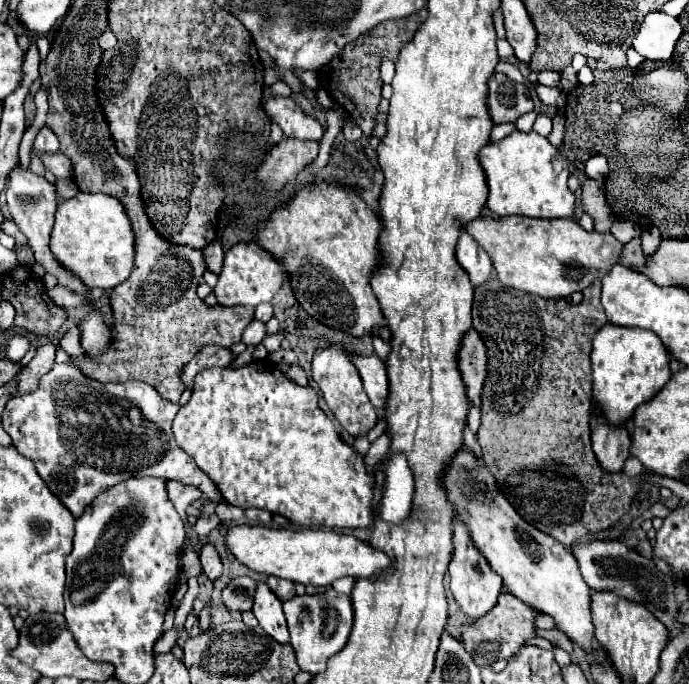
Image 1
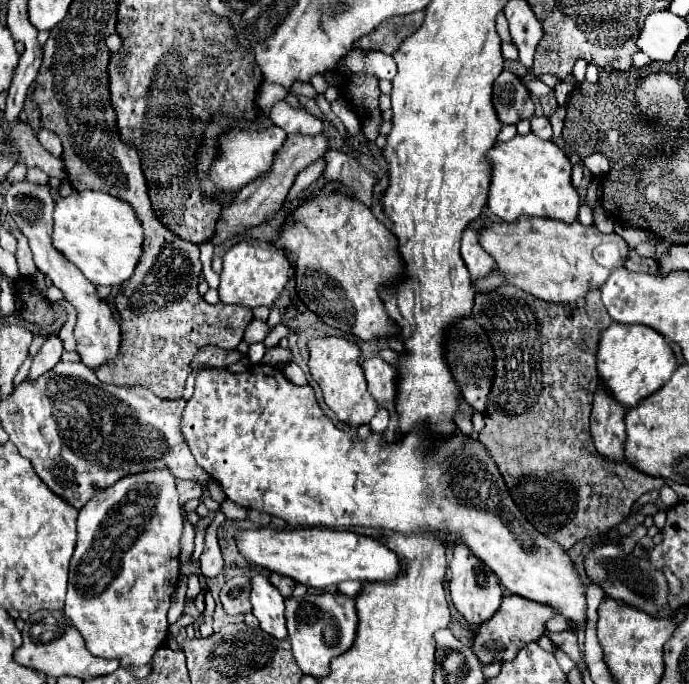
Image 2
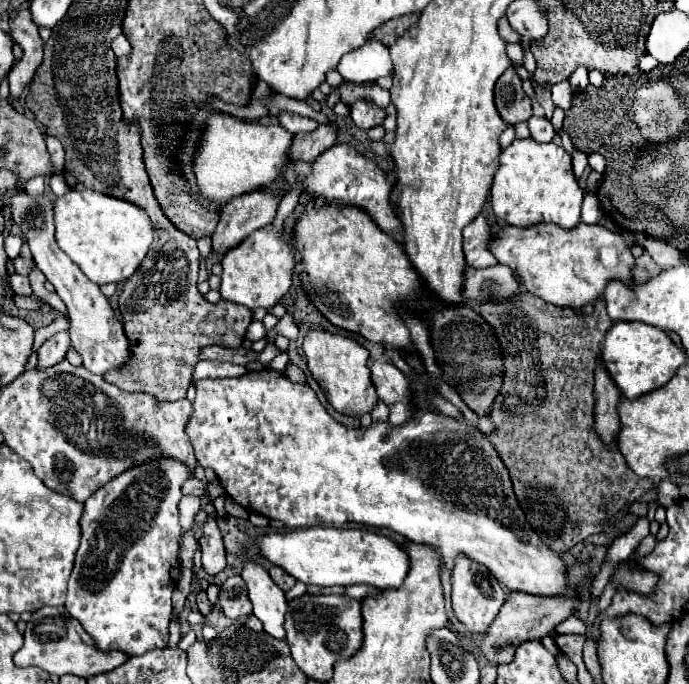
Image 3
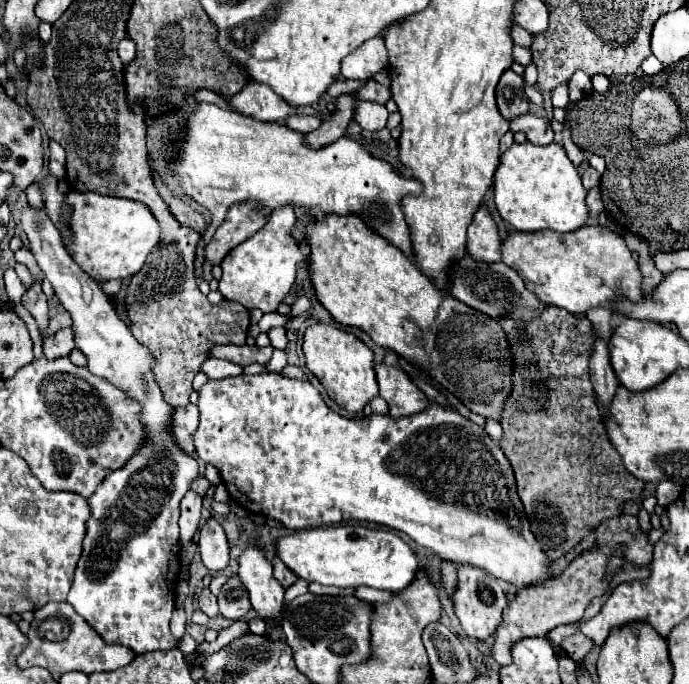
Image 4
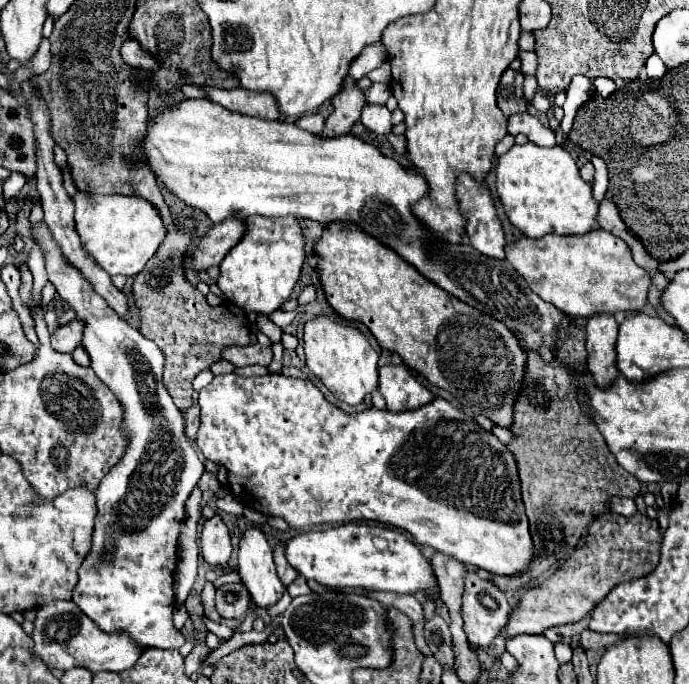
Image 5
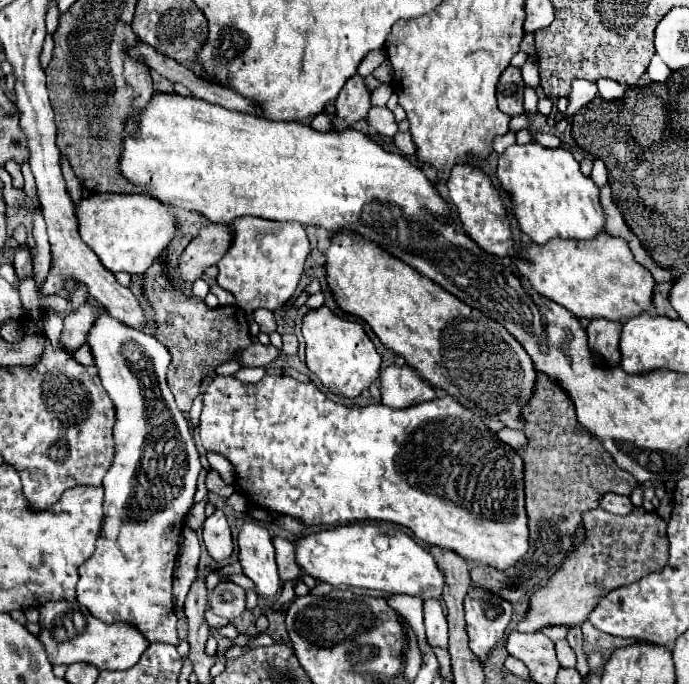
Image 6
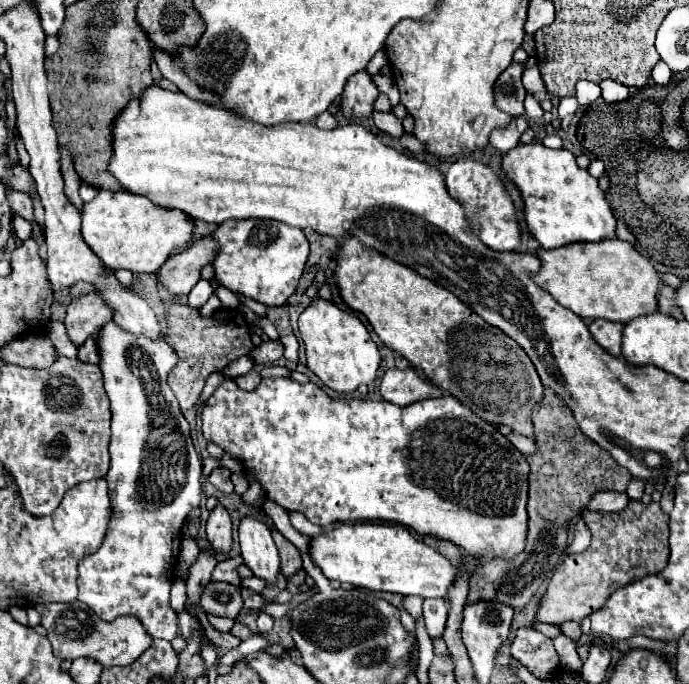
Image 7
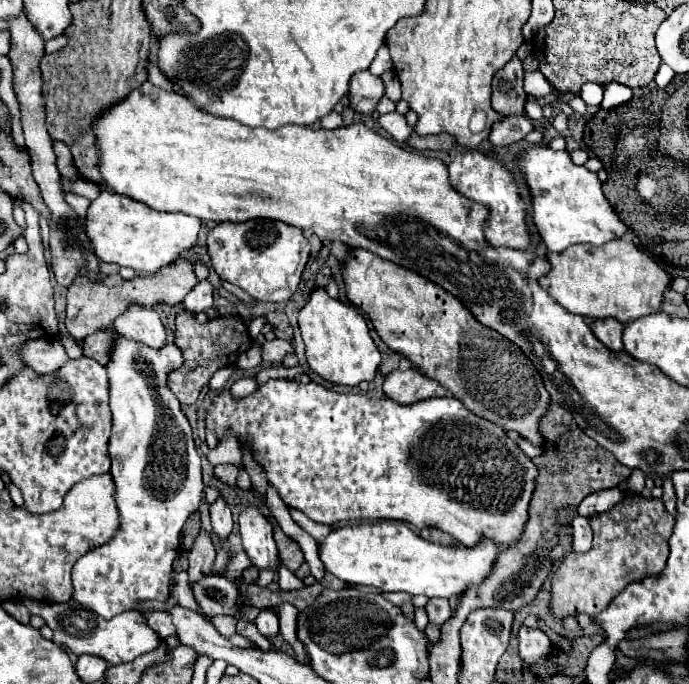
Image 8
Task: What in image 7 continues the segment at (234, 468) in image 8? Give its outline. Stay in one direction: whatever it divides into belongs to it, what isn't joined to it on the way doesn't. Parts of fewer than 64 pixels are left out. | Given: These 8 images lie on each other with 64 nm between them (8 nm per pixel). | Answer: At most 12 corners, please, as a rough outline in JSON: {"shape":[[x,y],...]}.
{"shape":[[214,468],[210,482],[232,492],[232,472],[228,468]]}

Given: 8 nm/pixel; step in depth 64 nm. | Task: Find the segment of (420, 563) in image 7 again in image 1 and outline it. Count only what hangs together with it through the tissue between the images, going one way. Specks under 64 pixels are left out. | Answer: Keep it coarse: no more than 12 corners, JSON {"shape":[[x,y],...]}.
{"shape":[[232,526],[228,552],[256,572],[330,586],[392,566],[327,528]]}

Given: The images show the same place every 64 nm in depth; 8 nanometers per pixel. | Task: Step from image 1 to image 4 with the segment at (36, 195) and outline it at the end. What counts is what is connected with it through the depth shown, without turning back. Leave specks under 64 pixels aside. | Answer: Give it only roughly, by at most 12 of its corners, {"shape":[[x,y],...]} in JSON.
{"shape":[[46,212],[30,250],[88,370],[146,442],[88,498],[68,604],[136,654],[178,648],[180,500],[198,460],[174,406]]}

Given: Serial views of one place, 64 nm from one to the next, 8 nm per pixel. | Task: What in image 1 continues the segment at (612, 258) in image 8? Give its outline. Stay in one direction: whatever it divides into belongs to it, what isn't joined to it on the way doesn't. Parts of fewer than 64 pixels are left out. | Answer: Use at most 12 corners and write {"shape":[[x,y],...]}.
{"shape":[[574,218],[464,230],[510,288],[554,300],[602,280],[624,244]]}

